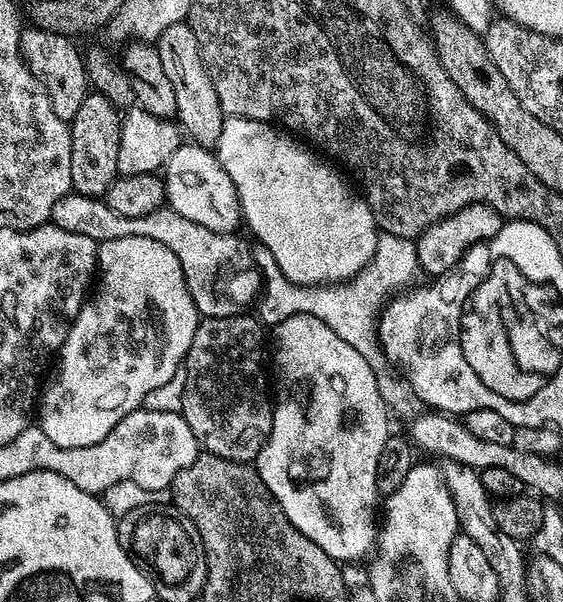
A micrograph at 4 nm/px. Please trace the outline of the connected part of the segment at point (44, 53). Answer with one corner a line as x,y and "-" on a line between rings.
34,26
24,27
19,36
19,53
32,74
39,79
41,86
45,86
49,94
49,102
53,102
53,114
57,114
57,118
68,122
77,114
81,102
85,102
89,91
83,53
80,45
75,44
78,43
72,37

